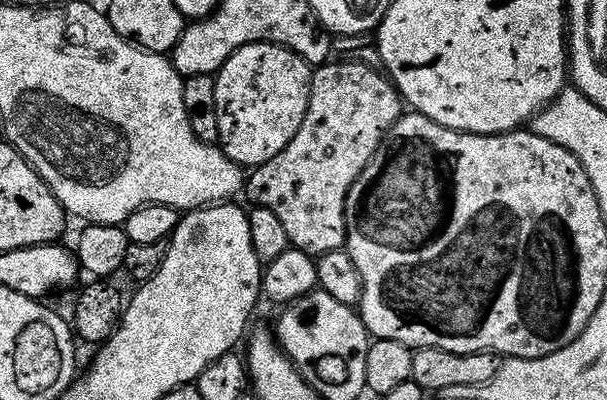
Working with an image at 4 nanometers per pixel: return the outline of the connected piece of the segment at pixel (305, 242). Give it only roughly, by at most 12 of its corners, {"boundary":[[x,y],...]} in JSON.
{"boundary":[[312,70],[299,131],[244,178],[294,249],[342,248],[345,200],[403,112],[384,72]]}

